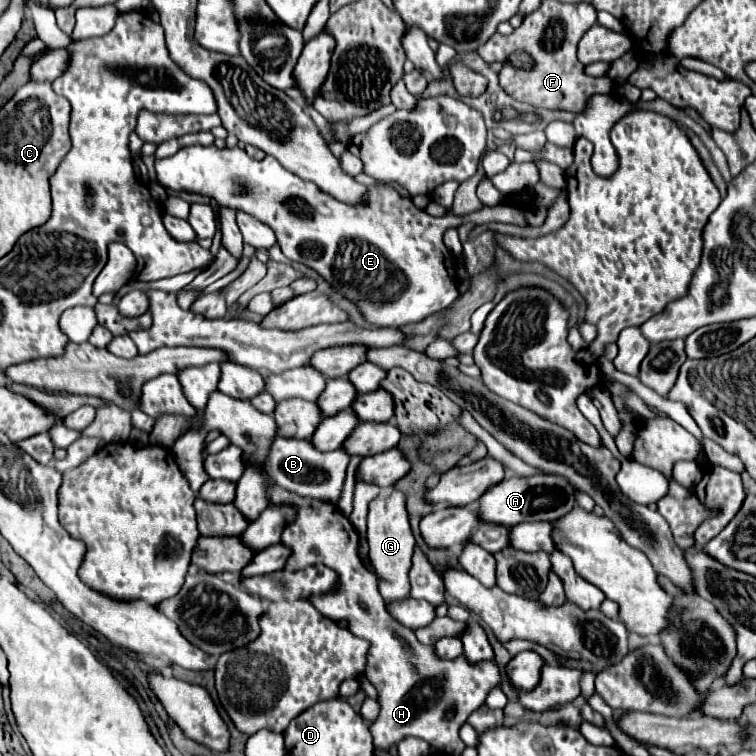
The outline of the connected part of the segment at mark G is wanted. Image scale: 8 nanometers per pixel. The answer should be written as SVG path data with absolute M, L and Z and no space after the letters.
M391 492L389 498L375 498L369 504L369 530L367 530L367 542L369 542L369 560L375 568L375 578L379 592L387 604L401 602L409 598L409 570L411 570L411 556L413 556L413 534L405 510L405 494Z

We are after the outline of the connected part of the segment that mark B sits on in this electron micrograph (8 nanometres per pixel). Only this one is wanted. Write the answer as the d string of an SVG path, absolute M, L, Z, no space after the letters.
M277 436L273 438L271 448L267 452L265 470L279 486L285 486L287 490L293 490L297 494L305 494L311 498L325 498L325 502L335 504L345 484L347 464L349 464L349 456L345 454L343 448L333 452L319 452L317 448L313 448L309 440Z

